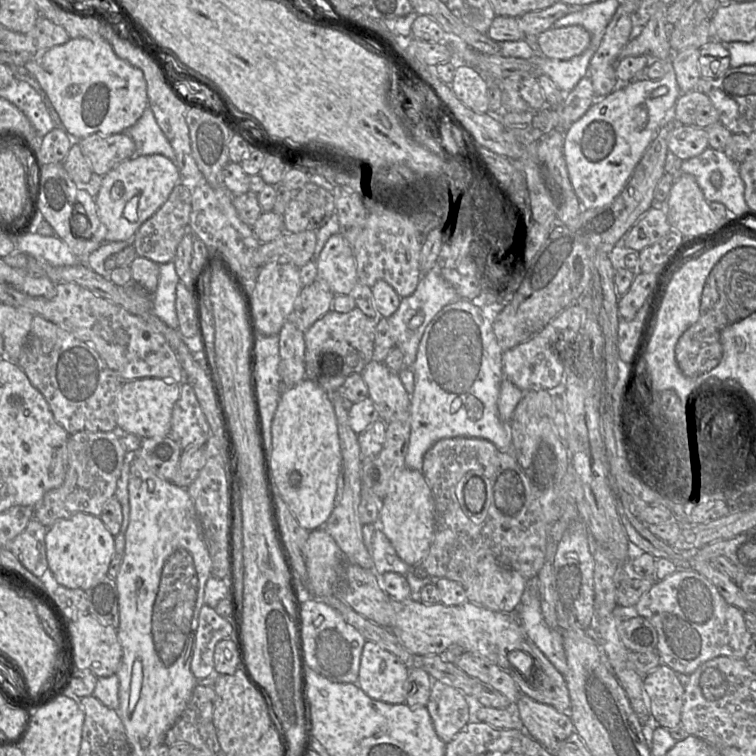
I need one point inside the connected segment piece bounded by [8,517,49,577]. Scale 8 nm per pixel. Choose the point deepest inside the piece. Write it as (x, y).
(28, 547)

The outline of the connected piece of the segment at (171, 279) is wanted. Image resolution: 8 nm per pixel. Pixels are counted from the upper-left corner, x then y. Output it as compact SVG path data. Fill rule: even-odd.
M173 261L159 264L158 284L154 294L150 295L151 312L172 329L178 328L175 299L179 281Z

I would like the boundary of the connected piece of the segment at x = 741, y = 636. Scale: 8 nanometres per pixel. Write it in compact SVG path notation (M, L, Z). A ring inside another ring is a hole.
M677 569L644 592L635 605L639 615L647 618L658 635L656 650L660 661L676 673L692 674L701 664L718 656L744 659L752 634L747 630L743 611L727 603L716 587L703 575L692 569Z

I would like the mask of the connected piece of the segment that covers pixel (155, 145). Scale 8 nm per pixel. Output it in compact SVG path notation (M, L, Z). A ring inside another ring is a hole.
M150 107L123 133L128 134L135 142L135 156L161 154L176 164L175 152L158 126Z

